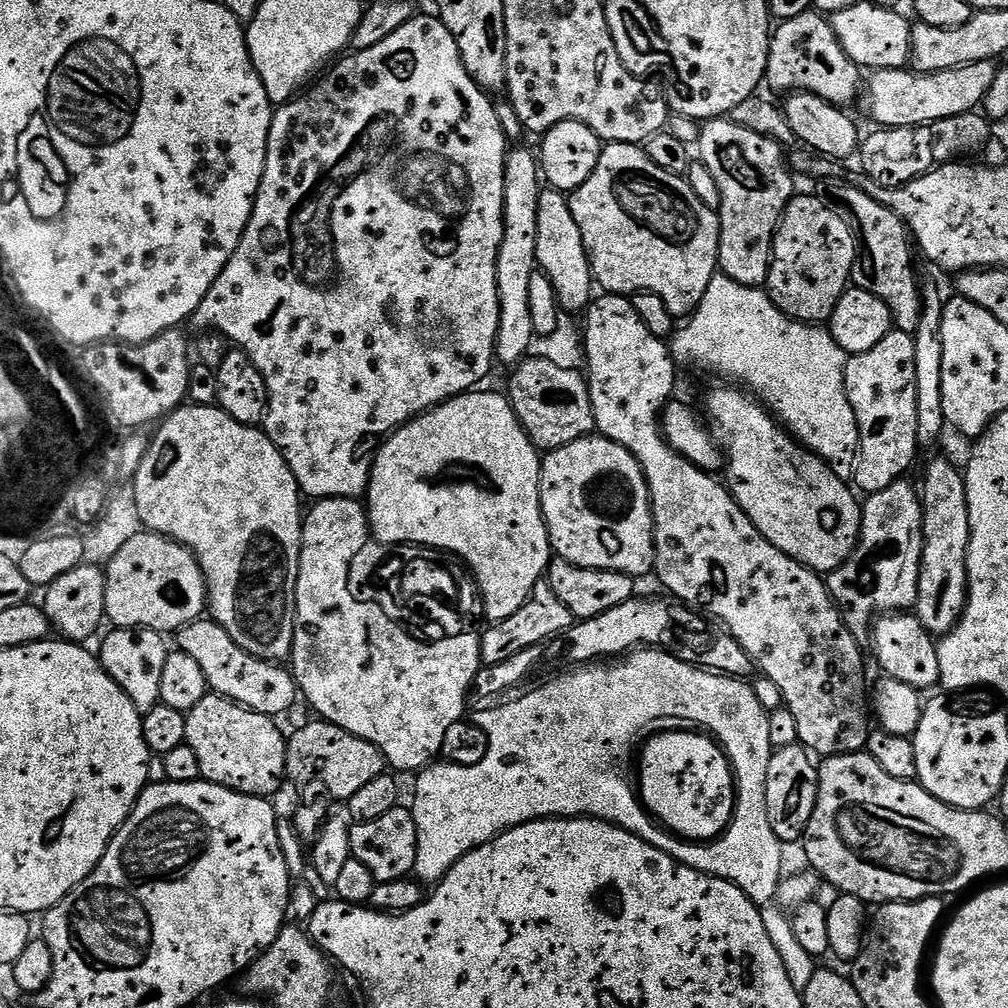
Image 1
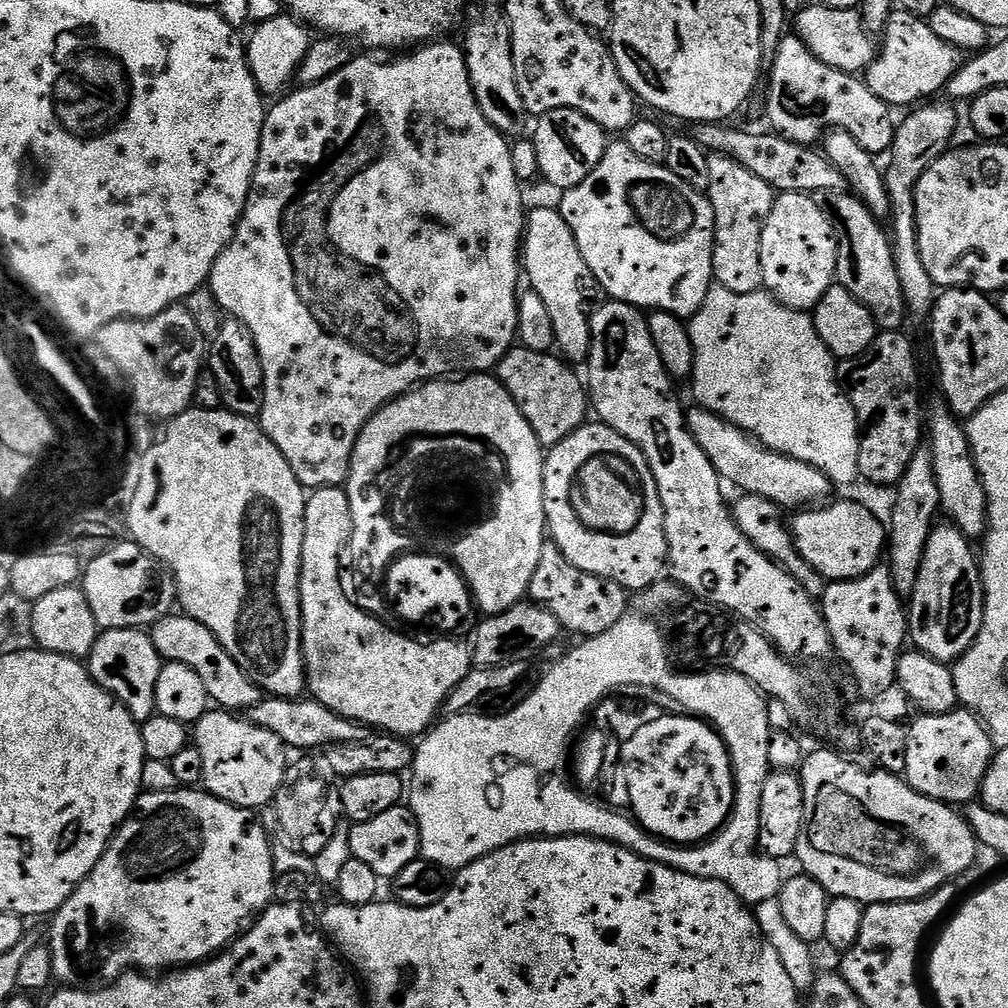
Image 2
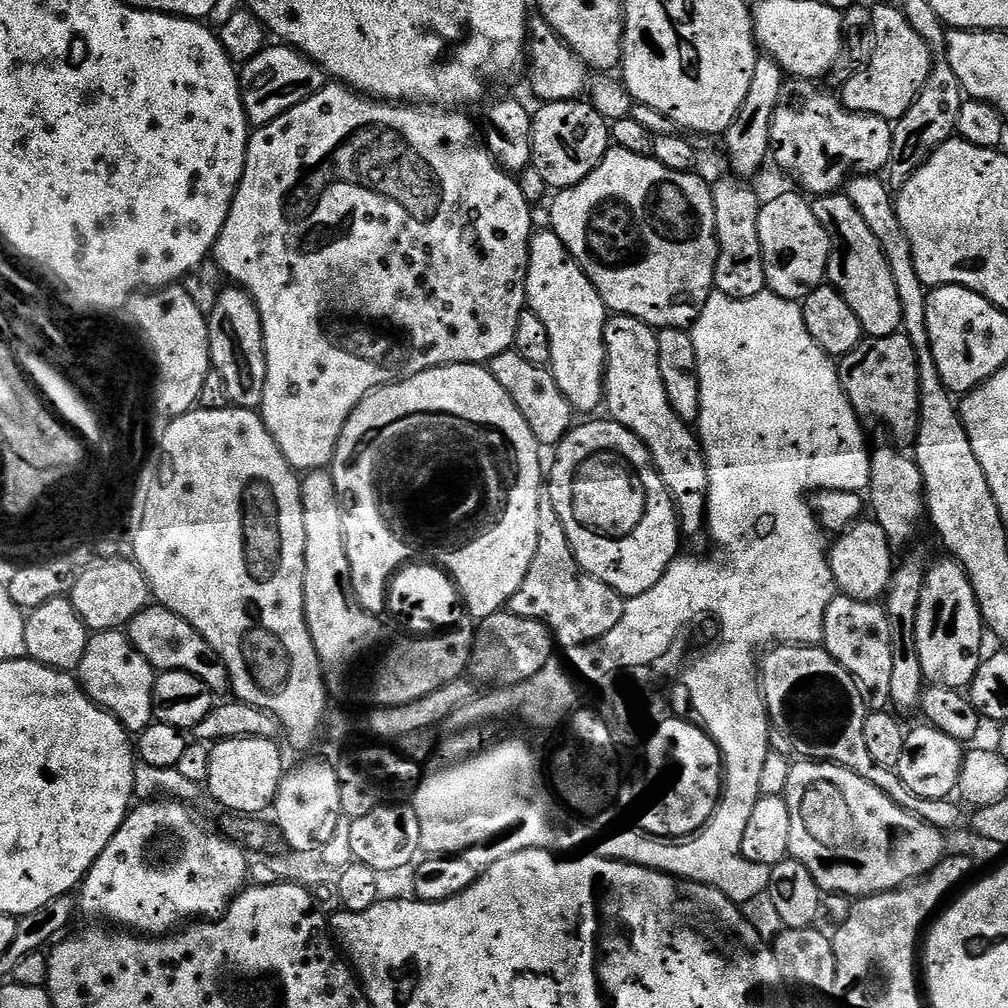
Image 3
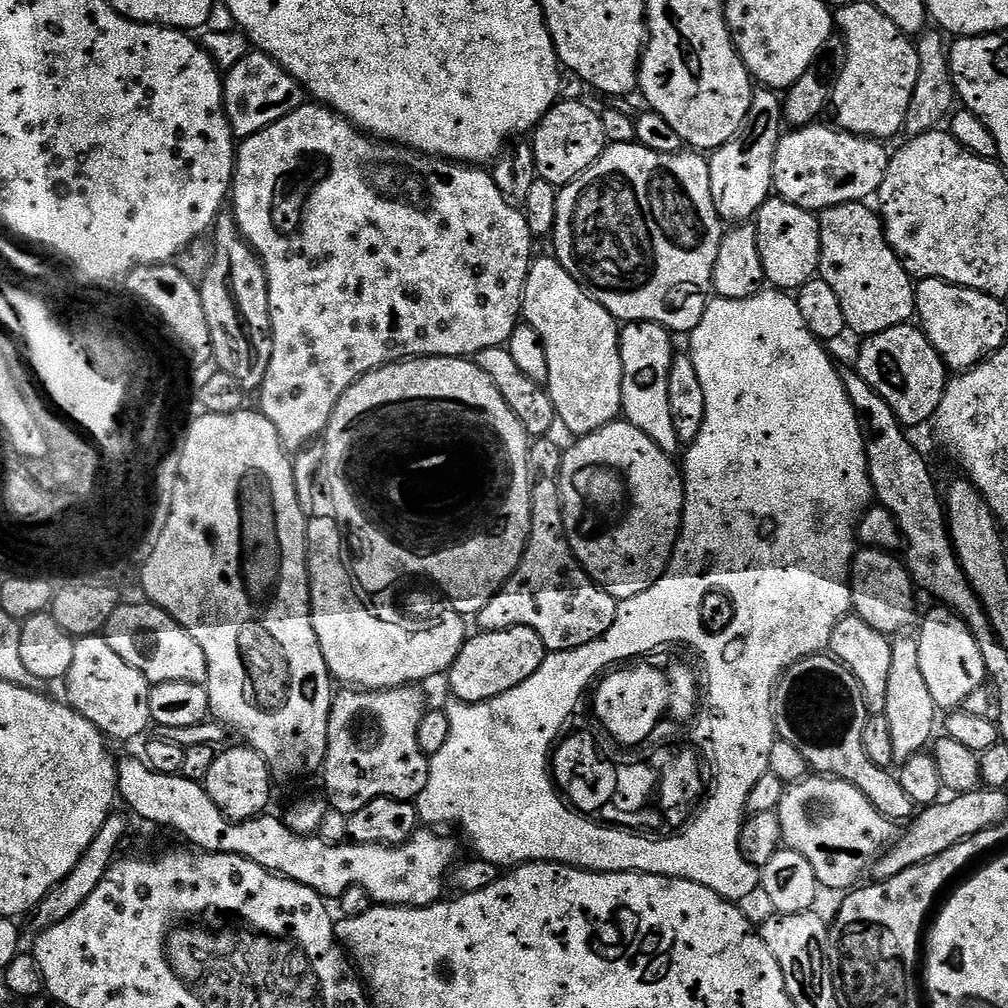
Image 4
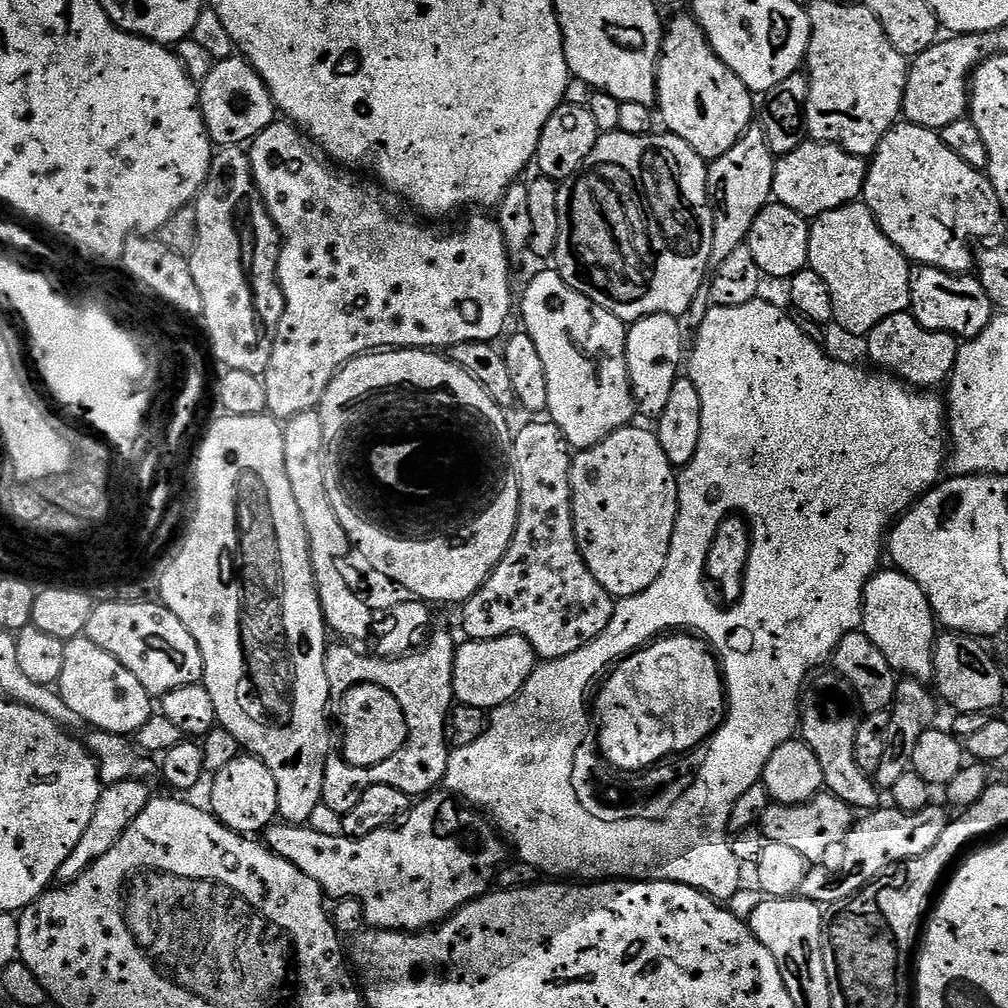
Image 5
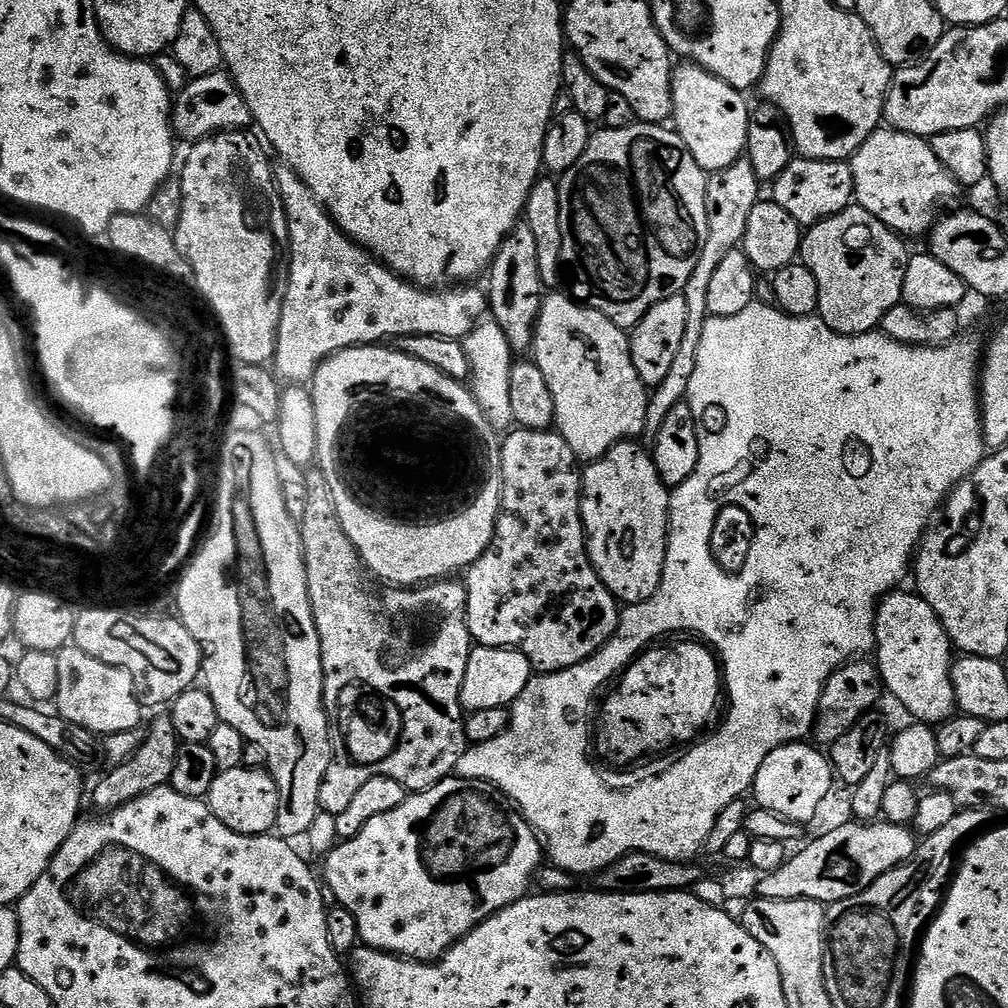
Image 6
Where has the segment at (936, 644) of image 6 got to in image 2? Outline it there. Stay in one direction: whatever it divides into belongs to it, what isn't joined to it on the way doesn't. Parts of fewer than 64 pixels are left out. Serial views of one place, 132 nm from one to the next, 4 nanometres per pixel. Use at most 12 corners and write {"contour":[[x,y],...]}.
{"contour":[[852,500],[797,511],[792,542],[825,581],[881,563],[886,524]]}

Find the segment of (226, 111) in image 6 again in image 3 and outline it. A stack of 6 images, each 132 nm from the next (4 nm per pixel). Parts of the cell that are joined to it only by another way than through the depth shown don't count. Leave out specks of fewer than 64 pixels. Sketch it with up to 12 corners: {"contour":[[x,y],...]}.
{"contour":[[283,42],[239,69],[248,123],[318,94],[322,65]]}

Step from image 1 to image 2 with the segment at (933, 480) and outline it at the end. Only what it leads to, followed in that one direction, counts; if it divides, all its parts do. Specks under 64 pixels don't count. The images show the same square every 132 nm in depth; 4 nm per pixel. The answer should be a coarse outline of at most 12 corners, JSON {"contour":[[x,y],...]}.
{"contour":[[935,525],[910,597],[910,640],[955,662],[978,638],[973,545]]}

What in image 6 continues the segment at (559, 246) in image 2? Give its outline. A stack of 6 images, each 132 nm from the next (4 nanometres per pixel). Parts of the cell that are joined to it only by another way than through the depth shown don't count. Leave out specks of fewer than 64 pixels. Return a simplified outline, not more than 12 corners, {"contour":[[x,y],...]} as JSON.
{"contour":[[556,290],[534,359],[591,462],[643,437],[629,333]]}

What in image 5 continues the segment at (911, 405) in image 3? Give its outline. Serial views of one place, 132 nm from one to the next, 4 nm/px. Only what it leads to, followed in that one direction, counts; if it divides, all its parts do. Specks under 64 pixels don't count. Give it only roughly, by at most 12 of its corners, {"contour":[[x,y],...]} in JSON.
{"contour":[[911,311],[869,332],[868,357],[916,390],[951,377],[960,349]]}

